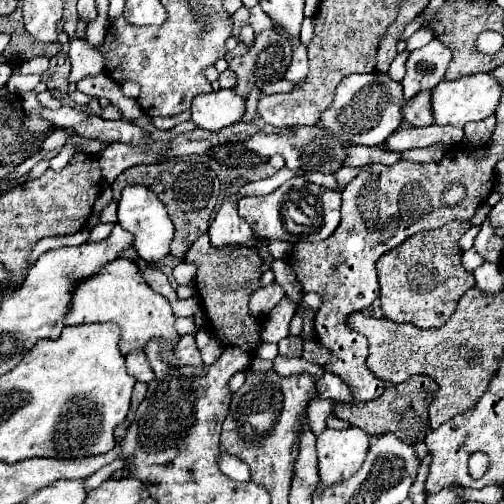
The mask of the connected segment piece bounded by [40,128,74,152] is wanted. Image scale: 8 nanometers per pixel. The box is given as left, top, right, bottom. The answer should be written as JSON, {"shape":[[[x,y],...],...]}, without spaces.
{"shape":[[[58,128],[56,132],[52,132],[52,134],[42,142],[40,151],[52,152],[52,150],[60,150],[62,144],[66,142],[66,138],[68,138],[70,134],[74,134],[74,132],[70,132],[70,130],[60,130],[60,128]]]}

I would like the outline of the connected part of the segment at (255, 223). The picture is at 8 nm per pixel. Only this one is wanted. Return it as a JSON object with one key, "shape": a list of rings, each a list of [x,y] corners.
{"shape":[[[294,176],[280,188],[266,196],[246,196],[238,202],[238,212],[252,230],[268,240],[296,242],[318,242],[328,238],[340,224],[340,192],[320,188],[306,182],[302,176]]]}

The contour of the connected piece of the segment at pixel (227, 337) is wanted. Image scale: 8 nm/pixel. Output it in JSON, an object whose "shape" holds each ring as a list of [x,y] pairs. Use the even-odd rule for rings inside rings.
{"shape":[[[202,234],[188,250],[184,262],[198,266],[196,290],[202,300],[204,314],[210,322],[210,328],[216,332],[222,346],[226,348],[236,346],[246,350],[250,356],[254,356],[258,346],[264,342],[260,336],[262,318],[256,318],[254,314],[250,314],[248,300],[260,288],[260,278],[262,278],[260,254],[254,248],[246,248],[246,246],[216,248],[210,244],[208,234]]]}

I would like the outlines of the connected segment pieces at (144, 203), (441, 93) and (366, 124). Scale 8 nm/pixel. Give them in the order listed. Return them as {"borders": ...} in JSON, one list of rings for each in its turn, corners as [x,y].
{"borders":[[[[126,186],[124,188],[122,198],[118,202],[118,224],[134,236],[136,252],[148,264],[156,264],[168,254],[170,242],[174,236],[174,224],[168,218],[164,204],[158,200],[158,196],[150,188],[146,186]]],[[[492,74],[462,76],[458,80],[442,80],[432,88],[432,116],[440,126],[464,126],[470,120],[484,120],[494,114],[500,100],[500,84]]],[[[370,72],[370,74],[352,74],[346,76],[336,92],[334,102],[322,112],[318,126],[332,130],[340,142],[362,144],[362,146],[380,146],[384,138],[400,128],[402,114],[400,106],[404,104],[402,86],[388,78],[388,74]]]]}

